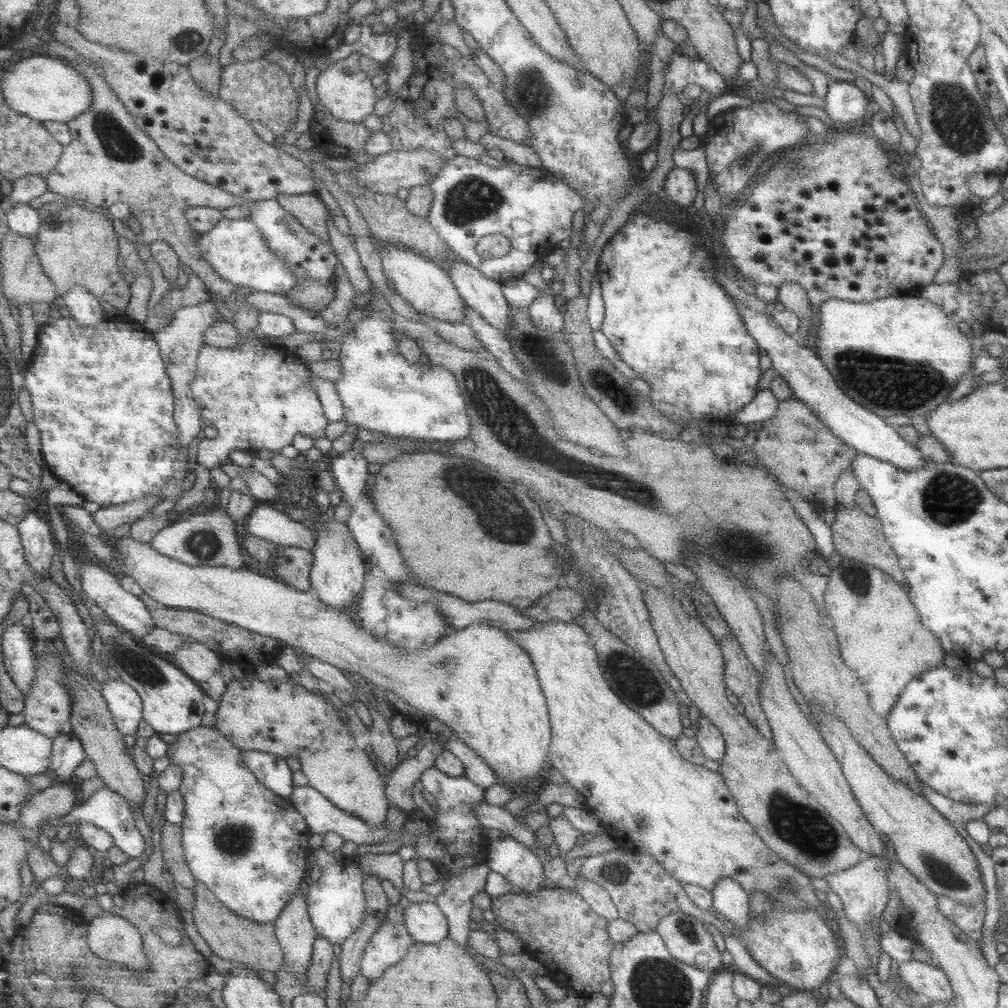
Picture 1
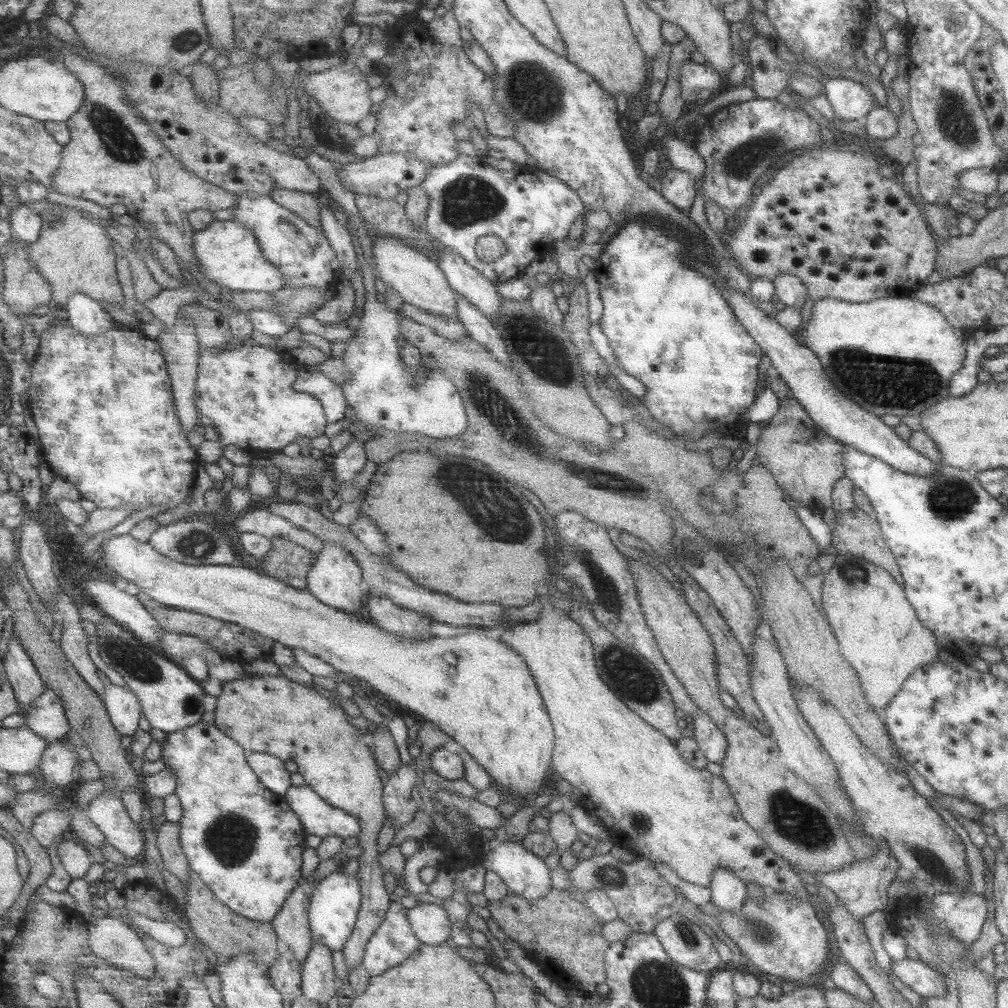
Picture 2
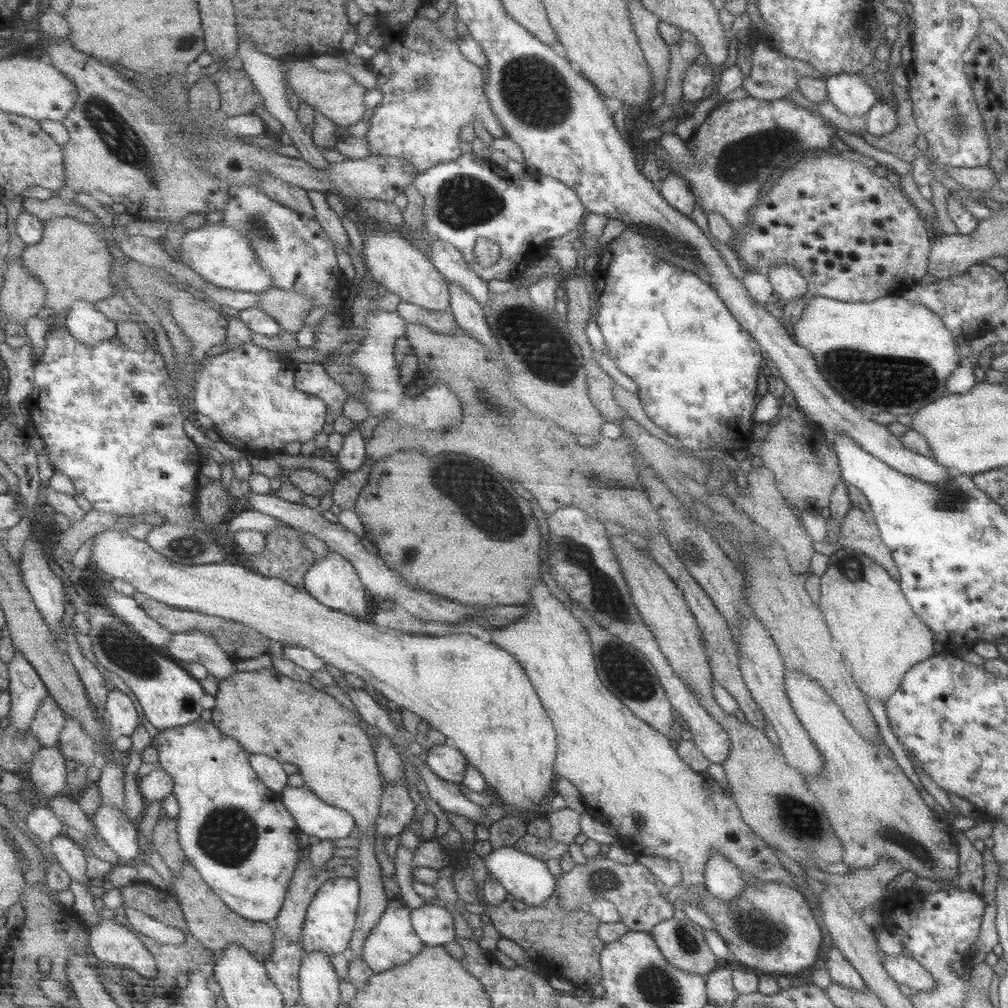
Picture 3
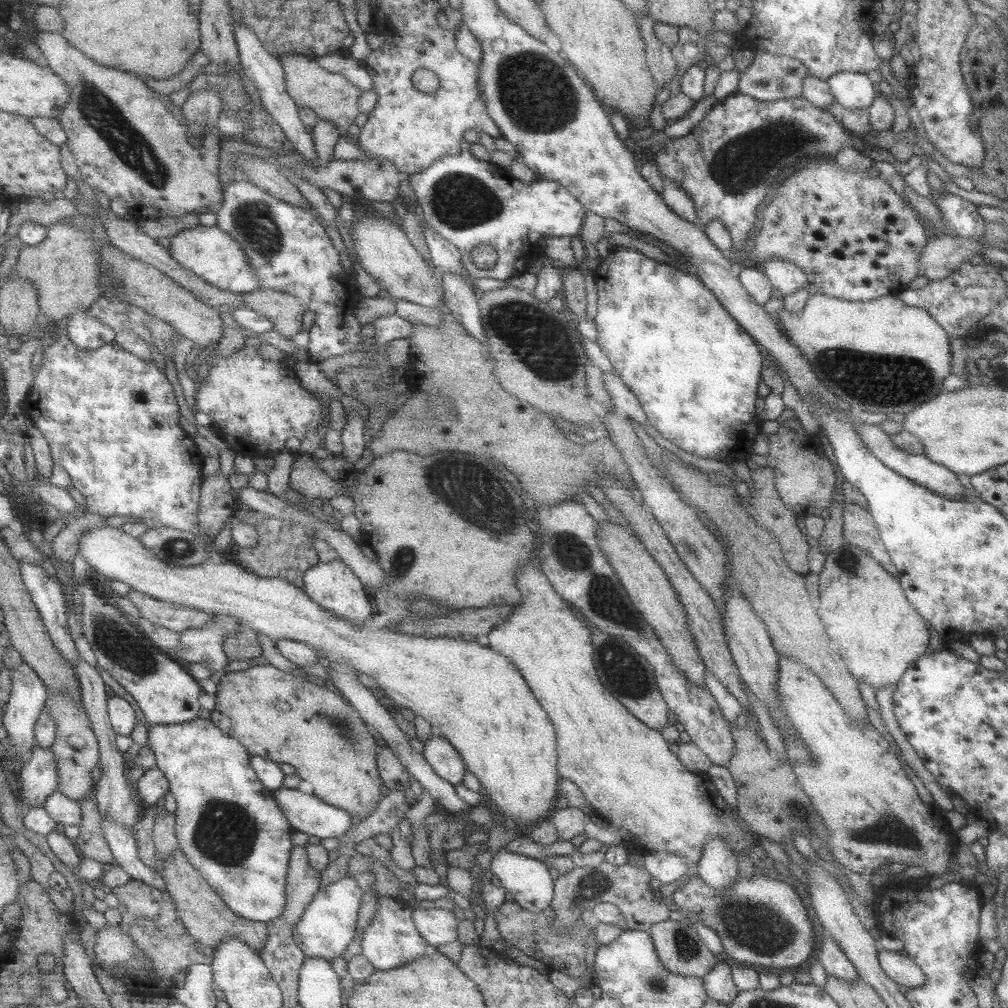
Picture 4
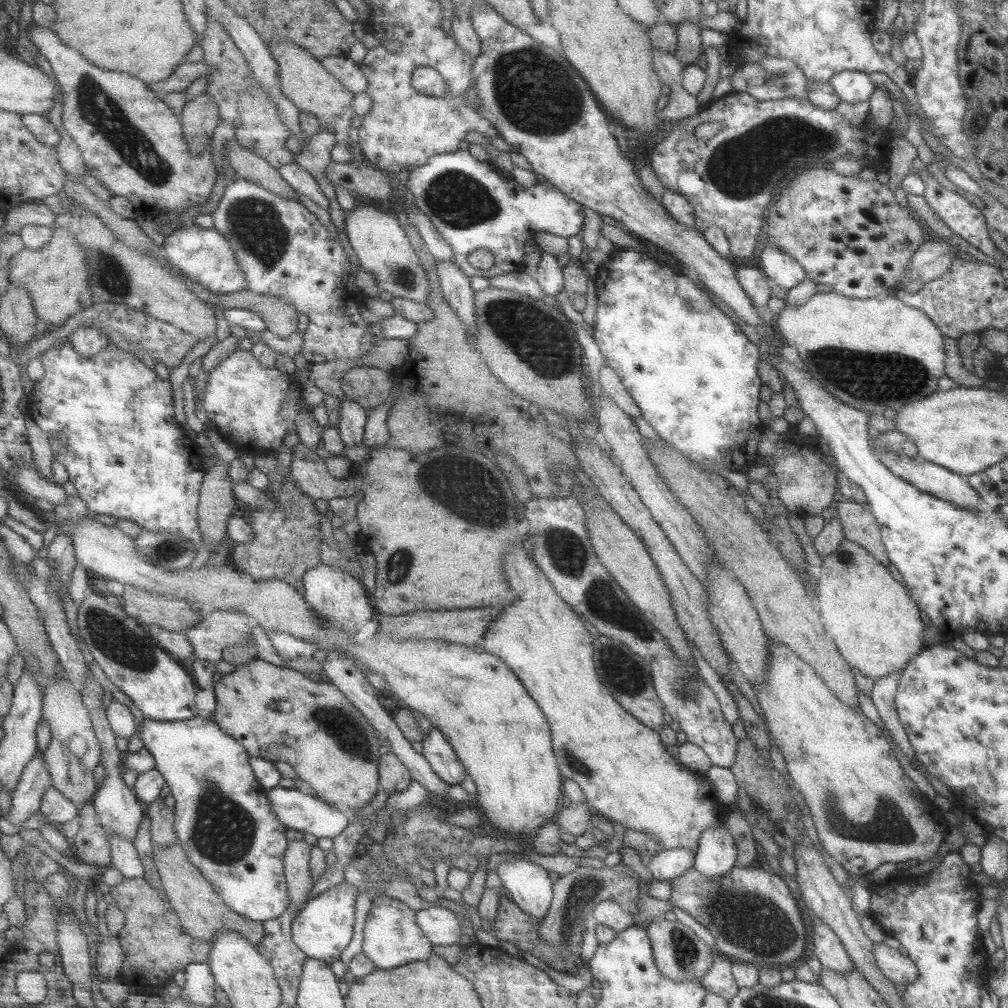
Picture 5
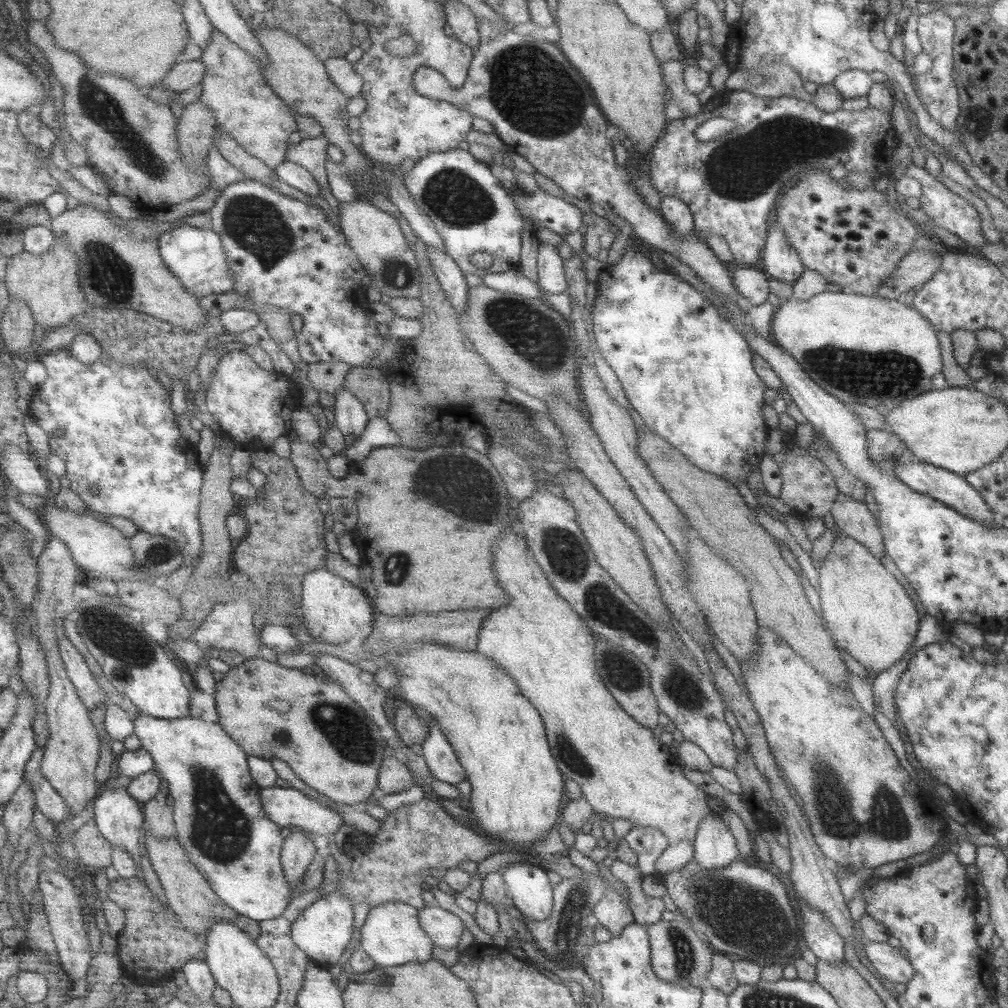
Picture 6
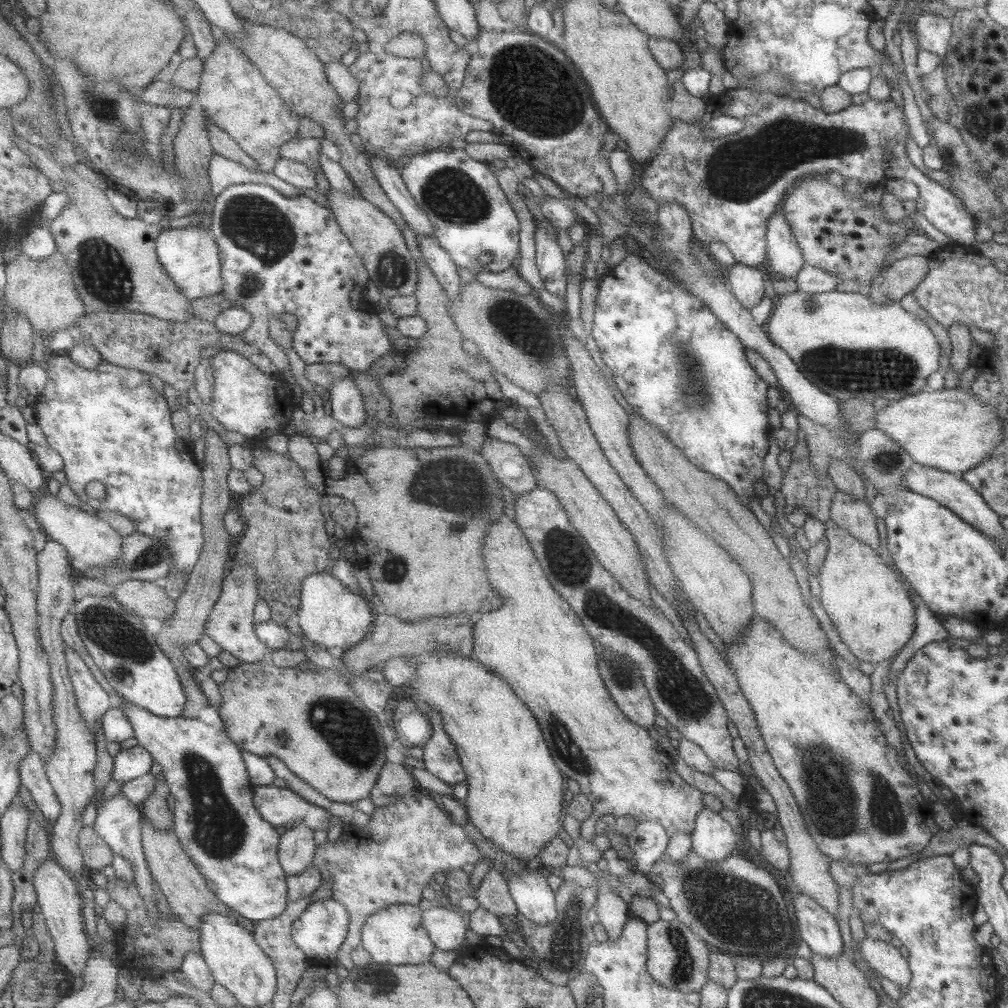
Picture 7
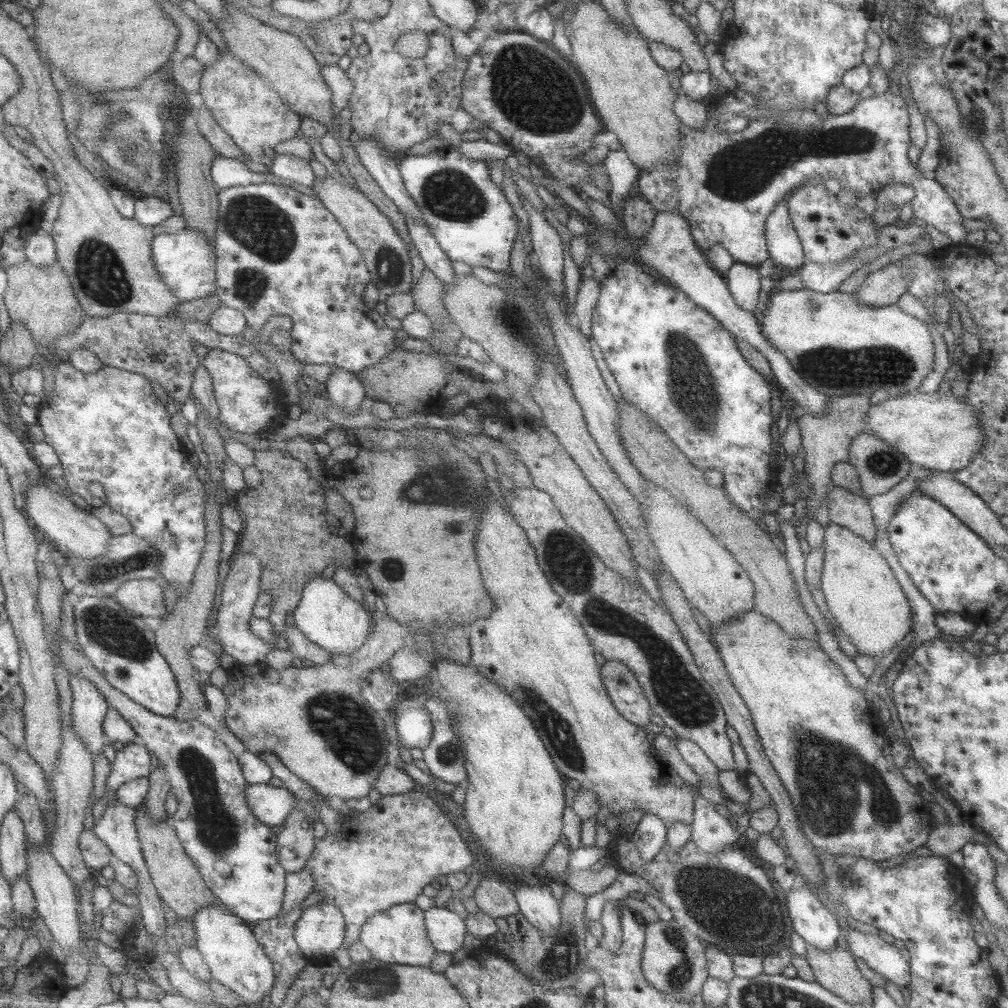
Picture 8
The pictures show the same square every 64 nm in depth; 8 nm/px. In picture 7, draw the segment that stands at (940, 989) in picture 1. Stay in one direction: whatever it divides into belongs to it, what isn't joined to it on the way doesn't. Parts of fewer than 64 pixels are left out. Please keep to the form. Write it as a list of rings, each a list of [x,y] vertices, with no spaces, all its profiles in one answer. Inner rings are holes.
[[[864,937],[854,943],[854,949],[883,978],[896,985],[907,985],[910,981],[910,970],[907,959],[901,956],[899,949],[876,938]]]

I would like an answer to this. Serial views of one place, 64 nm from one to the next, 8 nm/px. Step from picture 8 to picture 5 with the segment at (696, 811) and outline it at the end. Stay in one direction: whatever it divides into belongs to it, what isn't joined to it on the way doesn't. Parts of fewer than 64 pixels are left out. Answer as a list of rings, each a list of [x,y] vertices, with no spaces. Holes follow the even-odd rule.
[[[708,827],[697,840],[693,868],[709,880],[719,880],[736,864],[737,850],[730,832],[723,827]]]

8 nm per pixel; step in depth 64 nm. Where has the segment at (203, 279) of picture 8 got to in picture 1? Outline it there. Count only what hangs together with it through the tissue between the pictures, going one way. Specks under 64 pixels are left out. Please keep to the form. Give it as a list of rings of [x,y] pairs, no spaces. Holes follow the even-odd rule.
[[[223,218],[214,230],[199,235],[197,241],[202,256],[221,274],[222,278],[237,287],[249,287],[253,291],[285,293],[298,286],[298,277],[286,262],[270,248],[260,226],[251,220],[229,220]]]

